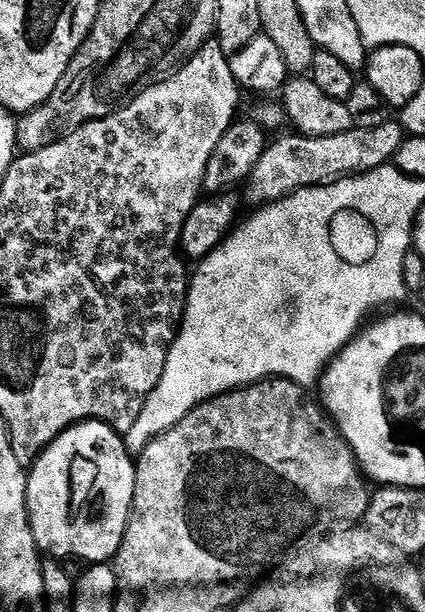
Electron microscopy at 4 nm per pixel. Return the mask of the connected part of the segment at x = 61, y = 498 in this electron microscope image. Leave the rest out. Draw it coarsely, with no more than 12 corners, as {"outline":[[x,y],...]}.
{"outline":[[106,422],[64,430],[27,474],[38,551],[116,559],[136,471]]}

